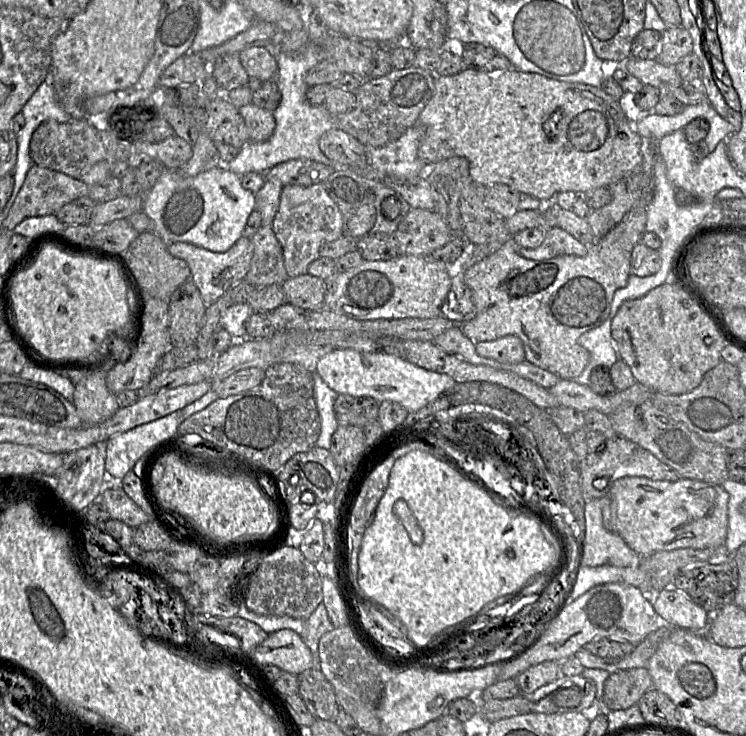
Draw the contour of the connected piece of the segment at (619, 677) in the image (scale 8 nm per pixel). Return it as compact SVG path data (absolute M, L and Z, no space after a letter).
M646 667L616 671L604 683L601 707L606 711L628 709L637 705L645 692L653 687L653 679Z

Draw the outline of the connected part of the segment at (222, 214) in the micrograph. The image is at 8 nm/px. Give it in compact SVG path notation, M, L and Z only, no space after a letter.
M225 165L214 167L196 176L185 176L178 169L164 170L154 186L142 193L143 211L154 221L154 232L166 242L188 242L213 252L226 252L242 236L250 214L256 209L255 193L245 189L241 176Z

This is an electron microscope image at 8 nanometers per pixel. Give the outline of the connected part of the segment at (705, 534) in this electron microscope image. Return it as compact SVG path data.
M628 476L614 482L609 496L616 502L615 532L640 556L725 544L729 494L722 485L686 478L669 482Z

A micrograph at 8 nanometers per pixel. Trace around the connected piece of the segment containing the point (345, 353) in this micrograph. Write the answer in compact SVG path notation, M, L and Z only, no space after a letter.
M337 348L323 356L316 372L338 394L371 397L377 402L390 400L415 412L435 400L457 382L449 375L419 367L404 358L381 351L362 352Z

